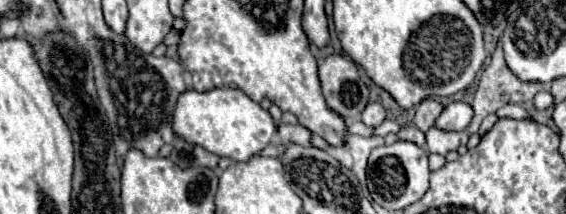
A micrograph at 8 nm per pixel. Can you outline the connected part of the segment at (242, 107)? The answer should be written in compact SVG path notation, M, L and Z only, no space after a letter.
M211 89L205 93L185 91L177 101L173 129L179 137L193 145L201 145L209 153L229 157L233 161L249 161L259 155L277 133L277 123L257 101L249 99L241 89Z

